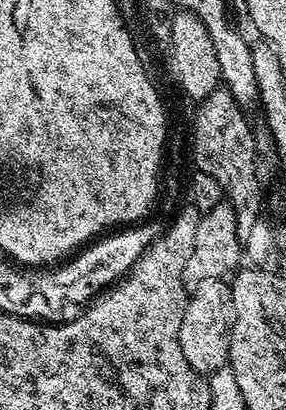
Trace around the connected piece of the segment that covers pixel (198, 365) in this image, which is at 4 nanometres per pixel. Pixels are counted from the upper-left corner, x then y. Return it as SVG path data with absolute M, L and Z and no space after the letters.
M225 278L203 280L192 287L188 295L183 324L179 324L179 348L183 348L183 360L206 376L229 364L229 345L233 331L233 291Z

